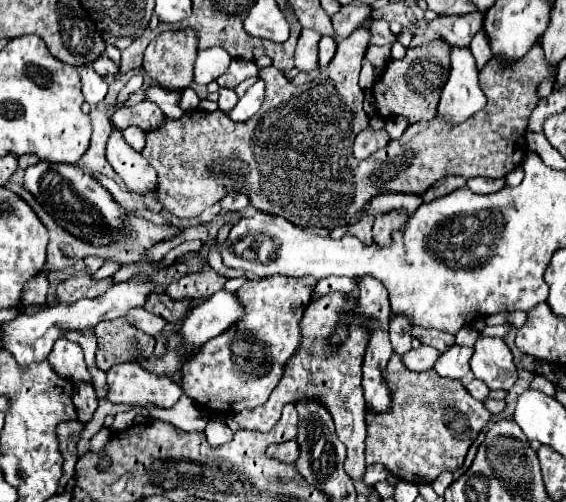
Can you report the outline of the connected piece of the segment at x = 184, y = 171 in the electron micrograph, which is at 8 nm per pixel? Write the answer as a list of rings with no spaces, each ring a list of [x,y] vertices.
[[[366,25],[358,27],[348,39],[338,43],[336,55],[322,75],[304,83],[292,85],[284,79],[284,75],[274,69],[266,67],[260,71],[260,79],[266,83],[266,97],[264,107],[242,123],[232,123],[224,111],[206,113],[200,109],[186,111],[182,119],[166,119],[164,127],[158,131],[150,131],[146,135],[146,147],[142,155],[158,173],[158,191],[148,193],[146,197],[162,203],[166,211],[176,217],[196,217],[206,207],[218,203],[228,193],[244,193],[258,211],[268,215],[280,215],[296,227],[324,227],[334,229],[340,225],[350,225],[354,219],[364,215],[366,205],[376,195],[384,193],[414,193],[422,195],[434,181],[448,177],[448,175],[462,175],[466,179],[472,177],[506,177],[514,167],[520,165],[520,149],[522,159],[528,151],[524,141],[524,131],[528,127],[528,117],[532,109],[538,105],[540,97],[536,93],[538,83],[550,75],[550,67],[544,59],[542,47],[536,43],[514,67],[502,69],[498,59],[490,59],[484,69],[480,71],[480,89],[488,95],[488,109],[478,111],[470,119],[466,119],[458,127],[448,127],[442,123],[440,117],[430,121],[422,121],[410,125],[400,139],[390,141],[388,147],[380,149],[378,153],[370,155],[364,161],[358,161],[352,153],[352,139],[366,127],[366,113],[362,111],[364,93],[358,87],[358,73],[362,57],[368,49],[370,31]]]

